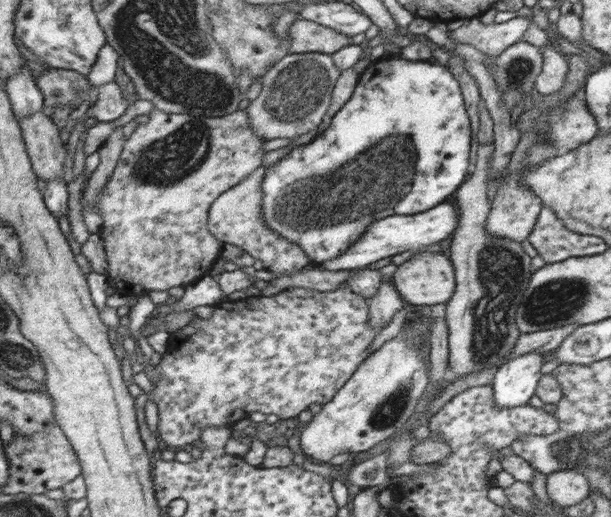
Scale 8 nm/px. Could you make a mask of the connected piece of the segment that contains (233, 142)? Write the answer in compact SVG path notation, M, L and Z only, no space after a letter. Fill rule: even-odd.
M150 110L146 122L138 124L122 145L118 161L110 178L95 200L95 209L100 209L102 224L99 237L107 262L104 274L106 284L115 288L122 296L140 295L150 290L168 290L174 286L184 286L196 278L208 274L212 262L220 252L220 241L207 228L207 210L210 203L225 190L236 186L243 178L255 170L262 169L264 140L251 130L251 124L244 110L215 118L200 118L204 132L208 136L208 152L202 164L192 166L192 154L200 156L198 148L192 148L188 156L188 144L200 146L200 126L192 126L193 116L167 114L160 110Z

